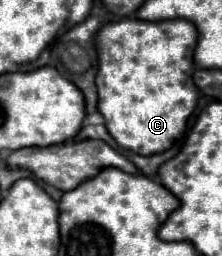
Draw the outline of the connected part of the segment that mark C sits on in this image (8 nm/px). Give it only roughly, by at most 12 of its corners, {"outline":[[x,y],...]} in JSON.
{"outline":[[188,20],[108,22],[98,110],[136,154],[198,104]]}

